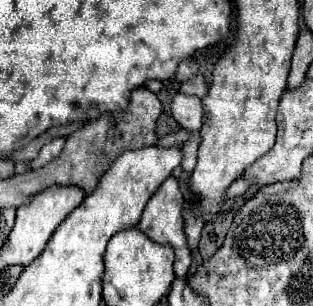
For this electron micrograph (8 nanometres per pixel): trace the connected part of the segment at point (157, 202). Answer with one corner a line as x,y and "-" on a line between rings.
174,176
166,178
166,182
158,188
158,192
150,198
150,202
144,208
144,216
138,222
138,230
144,232
146,236
150,236
154,242
158,244
168,244
174,248
176,254
176,262
174,262
174,272
178,278
186,278
188,268
190,268
190,250
186,244
186,236
184,236
184,218
182,218
182,208
184,208
184,198
180,194
178,188
178,180

